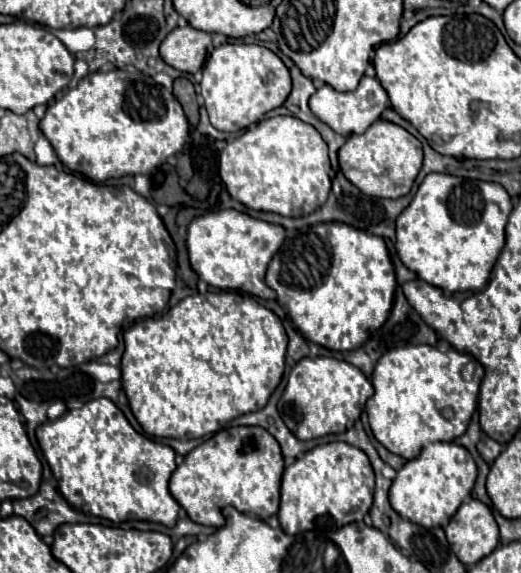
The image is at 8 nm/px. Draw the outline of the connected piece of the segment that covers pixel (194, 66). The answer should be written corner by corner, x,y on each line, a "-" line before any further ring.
175,27
161,43
161,59
177,71
197,73
201,71
207,55
213,51
211,35
193,27

